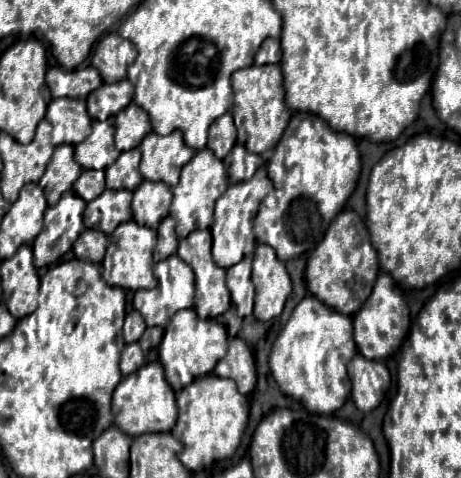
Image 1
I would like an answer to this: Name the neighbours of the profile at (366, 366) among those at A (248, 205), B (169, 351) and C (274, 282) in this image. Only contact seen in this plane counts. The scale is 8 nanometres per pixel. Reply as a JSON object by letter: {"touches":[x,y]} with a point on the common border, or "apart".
{"A":"apart","B":"apart","C":"apart"}

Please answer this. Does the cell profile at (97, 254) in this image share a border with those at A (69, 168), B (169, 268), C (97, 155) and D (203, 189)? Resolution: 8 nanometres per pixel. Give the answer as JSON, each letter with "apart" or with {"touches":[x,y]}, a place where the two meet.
{"A":"apart","B":"apart","C":"apart","D":"apart"}

